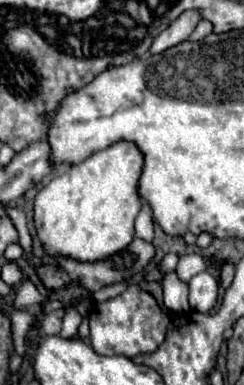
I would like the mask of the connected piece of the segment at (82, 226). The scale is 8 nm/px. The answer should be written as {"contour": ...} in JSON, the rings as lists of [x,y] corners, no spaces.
{"contour":[[[120,140],[58,172],[34,200],[34,224],[44,248],[54,256],[68,256],[80,262],[94,262],[124,250],[134,238],[134,220],[142,208],[138,194],[142,168],[144,154],[140,148],[134,142]]]}

